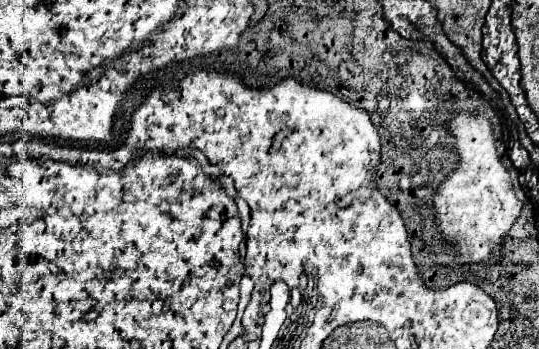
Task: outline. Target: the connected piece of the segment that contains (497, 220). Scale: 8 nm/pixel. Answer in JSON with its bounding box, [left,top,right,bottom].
[433,112,523,264]

